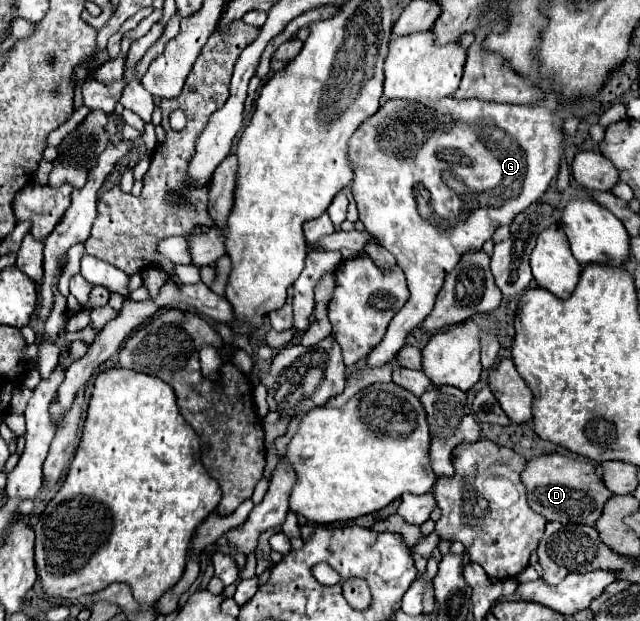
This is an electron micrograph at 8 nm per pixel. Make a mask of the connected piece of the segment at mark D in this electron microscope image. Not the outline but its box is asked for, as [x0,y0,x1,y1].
[521,454,613,526]

